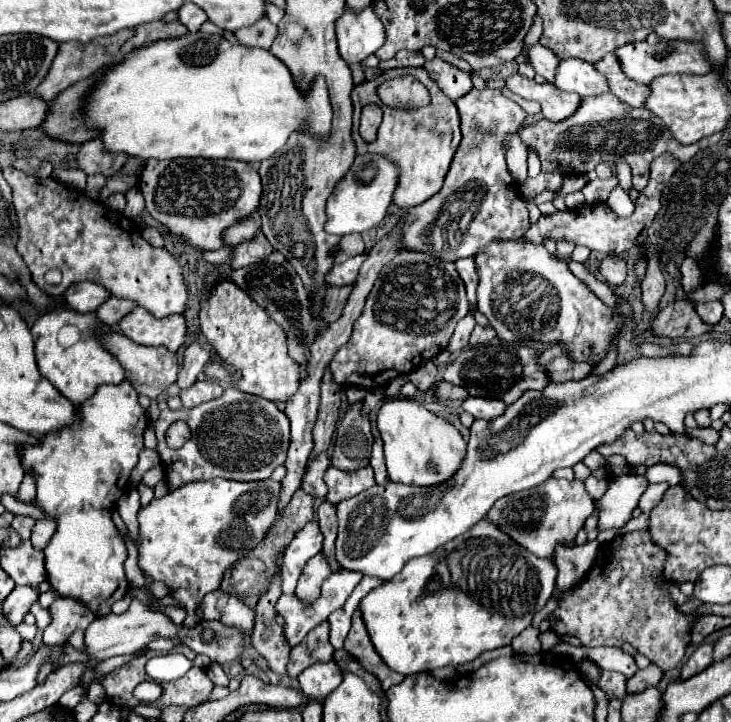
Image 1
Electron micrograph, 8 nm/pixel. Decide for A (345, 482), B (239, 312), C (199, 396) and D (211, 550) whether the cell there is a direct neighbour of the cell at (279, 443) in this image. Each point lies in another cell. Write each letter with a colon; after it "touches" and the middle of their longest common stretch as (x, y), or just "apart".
A: apart
B: touches (252, 394)
C: touches (204, 402)
D: touches (222, 478)

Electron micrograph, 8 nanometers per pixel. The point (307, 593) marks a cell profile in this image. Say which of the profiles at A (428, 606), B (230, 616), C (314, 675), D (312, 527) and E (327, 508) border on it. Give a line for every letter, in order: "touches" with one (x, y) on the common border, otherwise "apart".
A: apart
B: apart
C: apart
D: touches (302, 570)
E: touches (327, 561)

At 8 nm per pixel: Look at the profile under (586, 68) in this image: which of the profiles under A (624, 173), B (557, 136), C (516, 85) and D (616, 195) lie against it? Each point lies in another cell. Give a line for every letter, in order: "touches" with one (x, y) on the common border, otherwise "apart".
A: apart
B: touches (594, 95)
C: touches (565, 91)
D: apart

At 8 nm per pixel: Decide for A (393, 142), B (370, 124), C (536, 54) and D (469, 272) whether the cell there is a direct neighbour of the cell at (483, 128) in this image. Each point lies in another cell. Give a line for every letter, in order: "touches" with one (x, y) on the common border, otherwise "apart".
A: touches (450, 163)
B: apart
C: apart
D: touches (463, 258)

